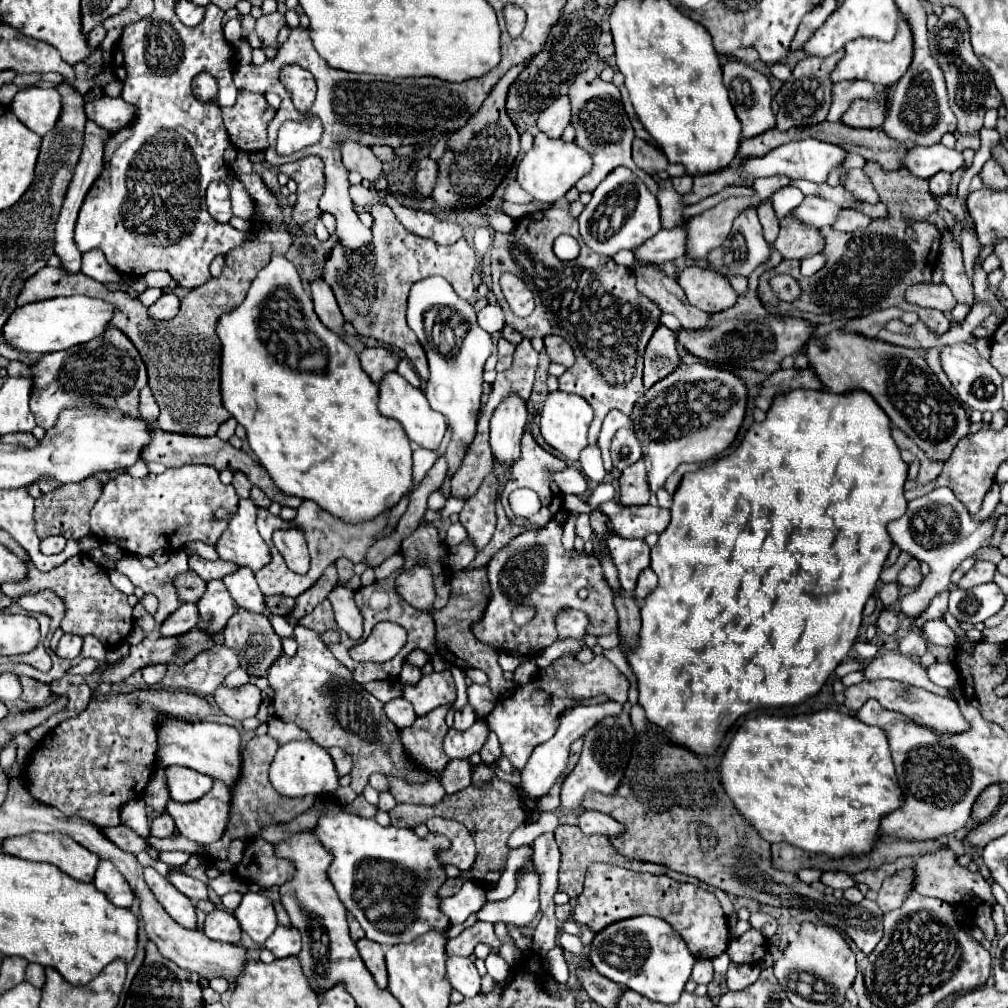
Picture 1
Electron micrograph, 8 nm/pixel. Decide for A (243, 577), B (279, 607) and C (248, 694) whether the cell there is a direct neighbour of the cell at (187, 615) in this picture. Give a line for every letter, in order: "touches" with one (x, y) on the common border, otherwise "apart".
A: apart
B: apart
C: apart

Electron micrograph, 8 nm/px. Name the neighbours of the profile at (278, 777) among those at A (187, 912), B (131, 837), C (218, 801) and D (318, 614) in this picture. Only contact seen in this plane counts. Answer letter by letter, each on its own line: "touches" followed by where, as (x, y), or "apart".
A: apart
B: apart
C: apart
D: apart

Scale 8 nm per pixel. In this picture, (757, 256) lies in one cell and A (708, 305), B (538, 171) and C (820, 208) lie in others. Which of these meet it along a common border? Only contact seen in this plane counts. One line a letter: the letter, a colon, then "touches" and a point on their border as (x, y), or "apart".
A: touches (717, 272)
B: apart
C: apart

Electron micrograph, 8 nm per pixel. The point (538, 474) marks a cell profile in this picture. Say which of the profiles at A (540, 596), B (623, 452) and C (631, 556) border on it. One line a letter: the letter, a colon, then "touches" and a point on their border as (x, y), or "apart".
A: touches (541, 526)
B: apart
C: apart

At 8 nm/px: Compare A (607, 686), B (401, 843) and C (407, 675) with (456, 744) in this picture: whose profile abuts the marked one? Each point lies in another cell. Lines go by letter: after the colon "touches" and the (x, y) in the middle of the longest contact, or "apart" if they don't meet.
A: touches (486, 723)
B: apart
C: apart

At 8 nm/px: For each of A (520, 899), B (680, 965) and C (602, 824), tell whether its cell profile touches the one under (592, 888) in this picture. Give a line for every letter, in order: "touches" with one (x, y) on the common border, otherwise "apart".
A: apart
B: touches (660, 918)
C: apart

